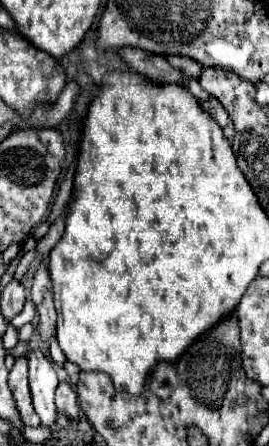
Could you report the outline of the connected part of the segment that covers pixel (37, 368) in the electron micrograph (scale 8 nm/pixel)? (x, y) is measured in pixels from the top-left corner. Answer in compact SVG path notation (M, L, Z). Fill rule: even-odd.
M31 349L29 361L29 387L33 395L33 407L41 417L41 425L49 427L55 421L55 389L59 385L53 363L41 353L41 349Z

